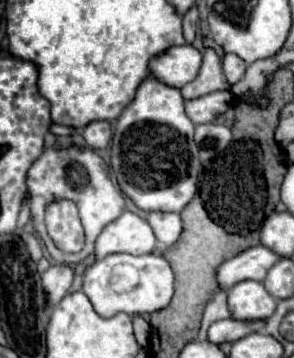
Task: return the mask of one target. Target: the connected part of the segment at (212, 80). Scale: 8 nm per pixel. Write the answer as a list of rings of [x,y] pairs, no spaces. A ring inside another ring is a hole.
[[[207,49],[203,53],[203,65],[201,65],[199,75],[181,89],[183,99],[187,99],[187,101],[197,99],[207,93],[221,91],[221,89],[227,89],[223,69],[221,69],[221,59],[217,57],[217,53],[213,49]]]

